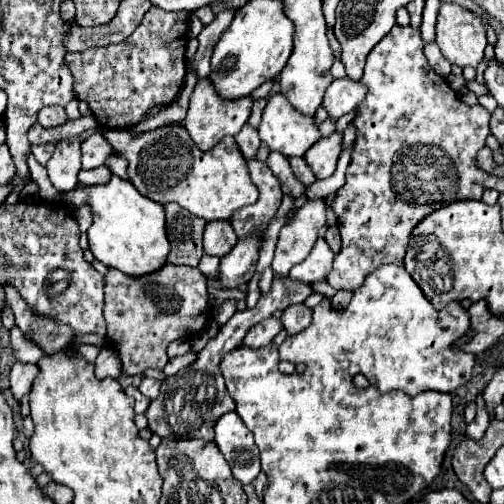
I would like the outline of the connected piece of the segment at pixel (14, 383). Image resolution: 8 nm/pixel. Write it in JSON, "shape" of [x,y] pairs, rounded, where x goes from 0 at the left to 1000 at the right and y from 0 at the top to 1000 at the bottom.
{"shape":[[[46,718],[26,722],[26,730],[22,730],[22,774],[26,774],[30,794],[42,794],[58,778],[73,742],[77,742],[73,722],[46,722]]]}

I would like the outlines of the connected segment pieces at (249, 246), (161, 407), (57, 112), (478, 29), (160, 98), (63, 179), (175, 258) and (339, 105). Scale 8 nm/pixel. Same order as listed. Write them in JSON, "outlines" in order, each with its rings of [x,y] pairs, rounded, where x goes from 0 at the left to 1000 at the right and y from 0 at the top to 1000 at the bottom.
{"outlines":[[[[490,468],[466,484],[466,492],[438,512],[435,524],[435,560],[442,571],[470,571],[490,563],[506,540],[506,524],[514,512],[514,480],[510,468]]],[[[546,552],[538,579],[518,587],[518,595],[506,611],[466,619],[458,627],[458,635],[438,647],[435,663],[427,671],[419,671],[411,679],[411,687],[391,702],[387,718],[359,730],[347,746],[331,750],[319,762],[315,786],[300,798],[300,806],[288,817],[288,825],[296,833],[296,853],[315,861],[319,869],[399,869],[407,877],[423,873],[423,845],[427,845],[431,829],[466,810],[466,798],[450,782],[450,770],[446,770],[446,758],[442,758],[442,746],[435,734],[438,710],[450,698],[478,687],[478,675],[486,671],[486,663],[498,647],[534,631],[546,615],[565,615],[577,603],[601,599],[617,579],[621,579],[617,567],[601,567],[601,560],[585,560],[573,552]]],[[[93,210],[77,222],[77,246],[81,250],[121,250],[133,242],[129,218],[121,210]]],[[[879,8],[867,32],[867,87],[875,107],[903,131],[946,135],[966,91],[954,40],[907,8]]],[[[296,16],[272,60],[236,87],[133,103],[129,127],[149,155],[149,194],[169,198],[192,246],[208,258],[252,258],[268,250],[296,210],[343,202],[363,171],[371,131],[367,95],[375,63],[371,20],[323,24]]],[[[157,274],[121,278],[109,294],[109,306],[93,321],[93,341],[109,377],[137,381],[153,369],[153,341],[161,337],[161,306],[157,306]]],[[[327,405],[331,425],[331,472],[339,484],[339,500],[331,504],[331,520],[391,528],[403,508],[403,452],[407,437],[363,417],[355,405]]],[[[692,155],[661,159],[657,171],[645,179],[641,214],[649,218],[657,238],[673,238],[688,222],[704,218],[724,198],[728,175],[716,163],[696,163]]]]}

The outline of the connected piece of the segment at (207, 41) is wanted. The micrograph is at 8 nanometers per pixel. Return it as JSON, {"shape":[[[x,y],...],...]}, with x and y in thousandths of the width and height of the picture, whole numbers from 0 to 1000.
{"shape":[[[450,16],[450,20],[438,20],[427,40],[411,52],[403,52],[399,67],[391,71],[395,75],[395,95],[391,95],[391,107],[387,107],[387,119],[383,119],[383,131],[395,147],[395,155],[403,151],[415,151],[419,143],[419,131],[415,131],[415,119],[419,119],[419,107],[423,107],[423,95],[431,87],[431,79],[438,75],[438,67],[454,56],[454,48],[462,44],[462,32],[466,32],[466,16]]]}

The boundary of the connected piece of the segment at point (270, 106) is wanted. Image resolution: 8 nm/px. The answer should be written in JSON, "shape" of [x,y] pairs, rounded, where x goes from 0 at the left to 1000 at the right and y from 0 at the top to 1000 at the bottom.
{"shape":[[[542,187],[530,198],[510,262],[534,298],[565,310],[601,310],[637,274],[621,234],[593,226],[562,187]]]}

